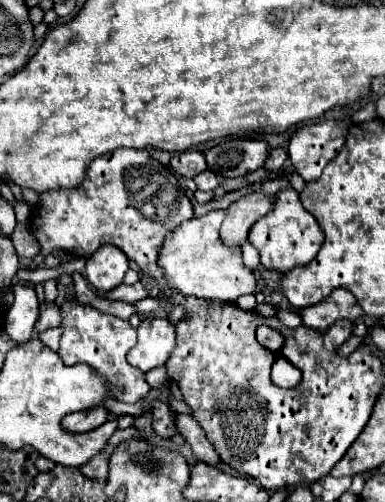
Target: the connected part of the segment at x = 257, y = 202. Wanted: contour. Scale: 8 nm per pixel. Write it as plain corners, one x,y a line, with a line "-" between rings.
261,190
251,192
227,208
227,216
221,226
221,238
225,244
241,246
247,240
249,228
273,210
275,196
267,196

